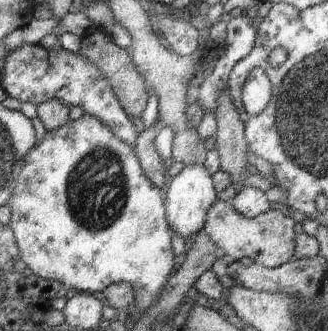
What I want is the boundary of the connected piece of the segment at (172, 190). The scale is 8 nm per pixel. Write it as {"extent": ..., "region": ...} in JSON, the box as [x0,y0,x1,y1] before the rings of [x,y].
{"extent":[165,163,217,240],"region":[[[191,163],[175,177],[166,193],[165,207],[166,220],[171,233],[177,233],[182,239],[189,240],[204,229],[207,211],[217,199],[217,191],[213,183],[211,171],[205,167],[204,163]]]}

